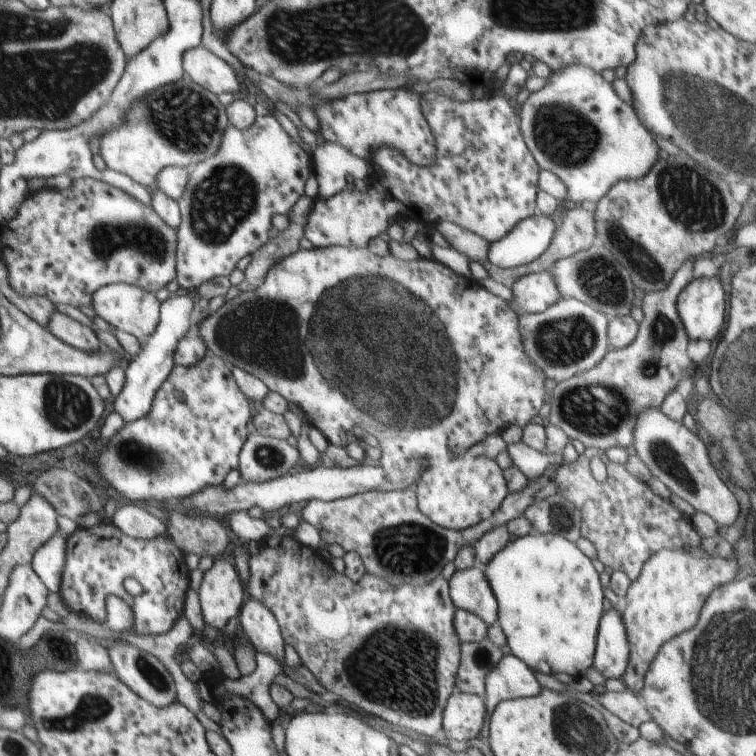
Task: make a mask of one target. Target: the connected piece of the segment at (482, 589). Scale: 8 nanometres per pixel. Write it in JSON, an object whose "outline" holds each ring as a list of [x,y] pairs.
{"outline":[[[484,568],[457,570],[448,581],[455,607],[478,616],[487,626],[498,621],[498,600],[490,588]]]}

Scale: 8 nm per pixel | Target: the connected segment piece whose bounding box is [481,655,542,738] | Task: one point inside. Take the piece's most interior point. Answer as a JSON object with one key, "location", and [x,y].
{"location":[511,678]}

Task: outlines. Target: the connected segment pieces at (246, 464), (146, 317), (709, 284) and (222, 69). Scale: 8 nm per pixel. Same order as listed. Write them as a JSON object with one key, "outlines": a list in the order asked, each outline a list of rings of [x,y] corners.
{"outlines":[[[[255,433],[249,434],[241,454],[238,471],[244,482],[268,482],[290,473],[300,459],[300,452],[287,440]]],[[[115,282],[99,289],[92,298],[92,308],[97,316],[103,318],[114,326],[116,330],[121,330],[135,336],[140,344],[146,341],[156,330],[159,322],[160,302],[154,294],[146,292],[135,286],[132,282]]],[[[721,275],[694,278],[678,296],[676,310],[692,340],[716,340],[726,318]]],[[[202,43],[182,54],[182,66],[185,75],[195,84],[218,97],[224,93],[233,94],[240,90],[236,70],[210,52]]]]}

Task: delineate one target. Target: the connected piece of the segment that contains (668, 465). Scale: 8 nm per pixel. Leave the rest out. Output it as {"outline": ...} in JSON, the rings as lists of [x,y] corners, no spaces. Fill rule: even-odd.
{"outline":[[[659,408],[642,410],[640,416],[636,416],[632,446],[652,476],[664,483],[672,494],[688,502],[697,512],[708,514],[717,525],[729,527],[734,524],[740,512],[736,496],[712,465],[704,442],[683,423],[670,420]]]}

